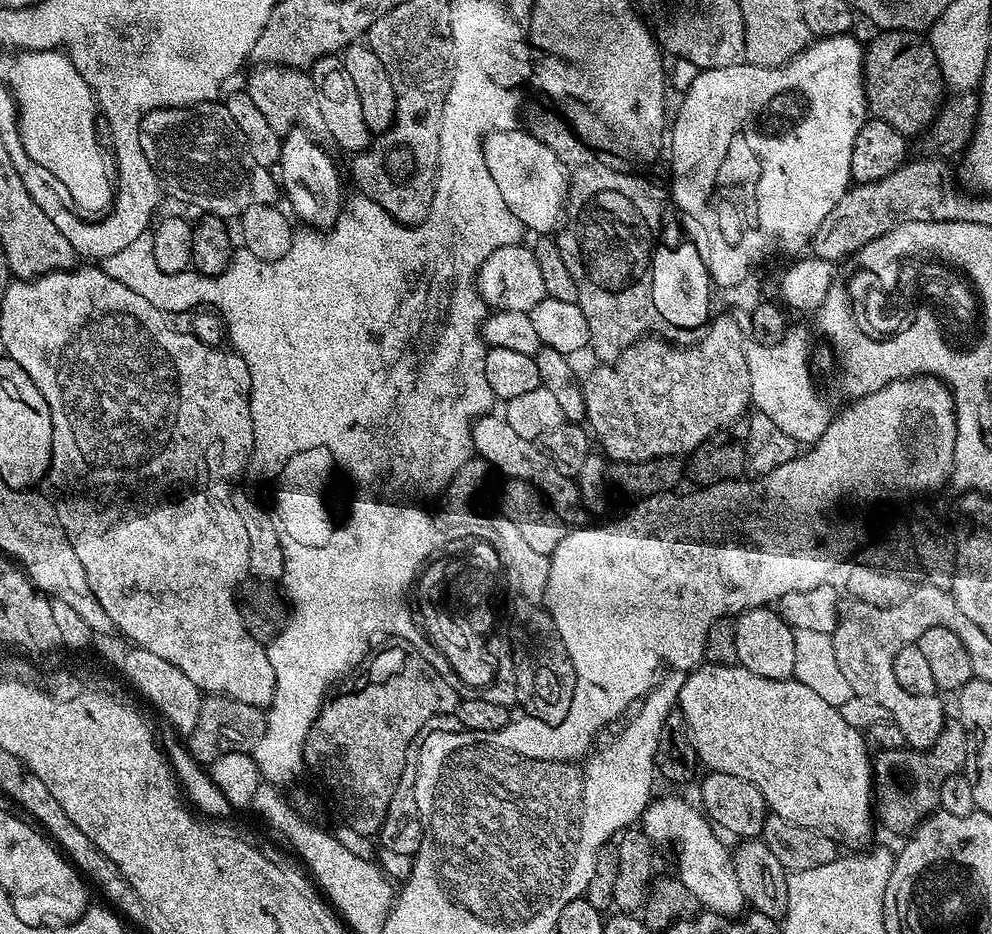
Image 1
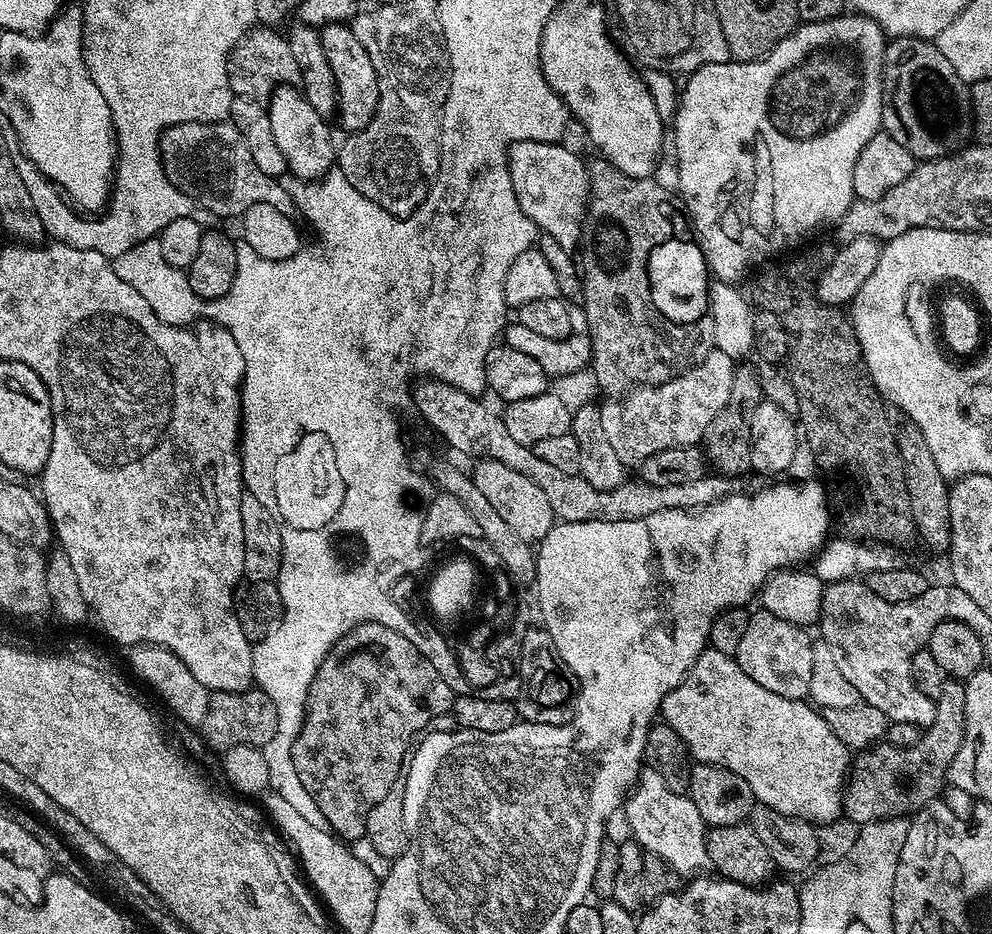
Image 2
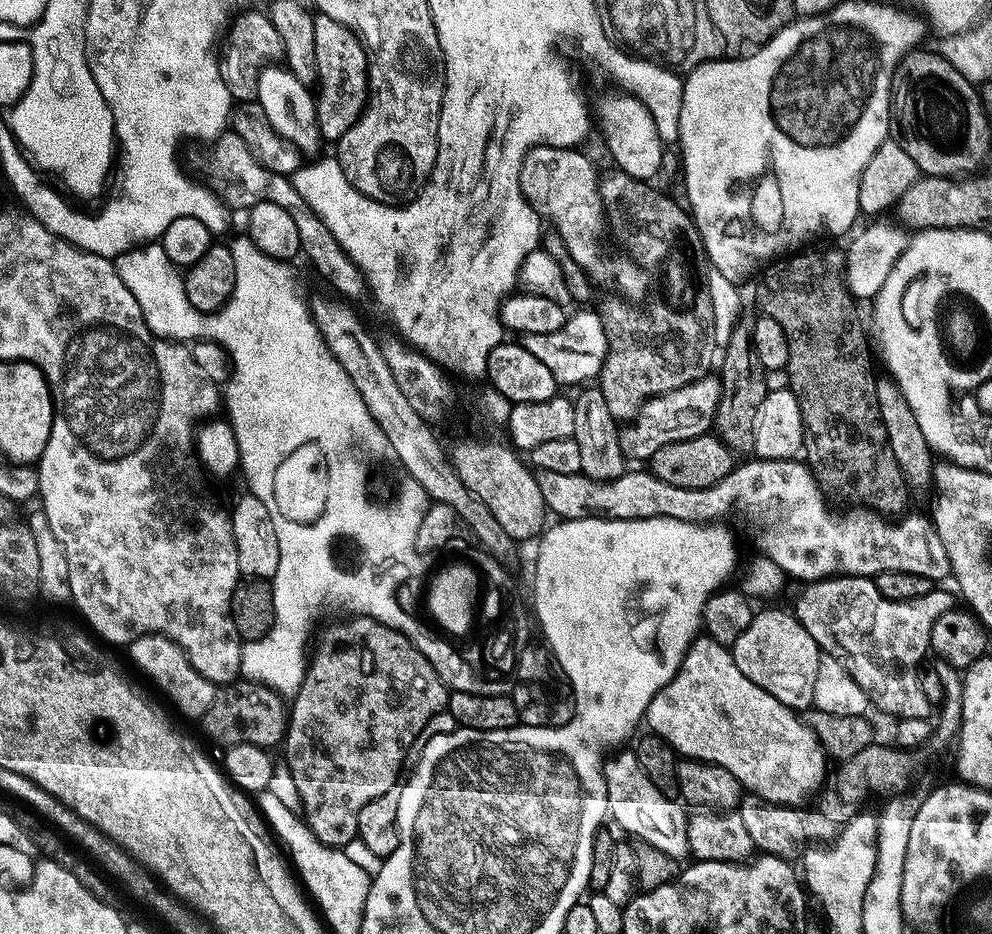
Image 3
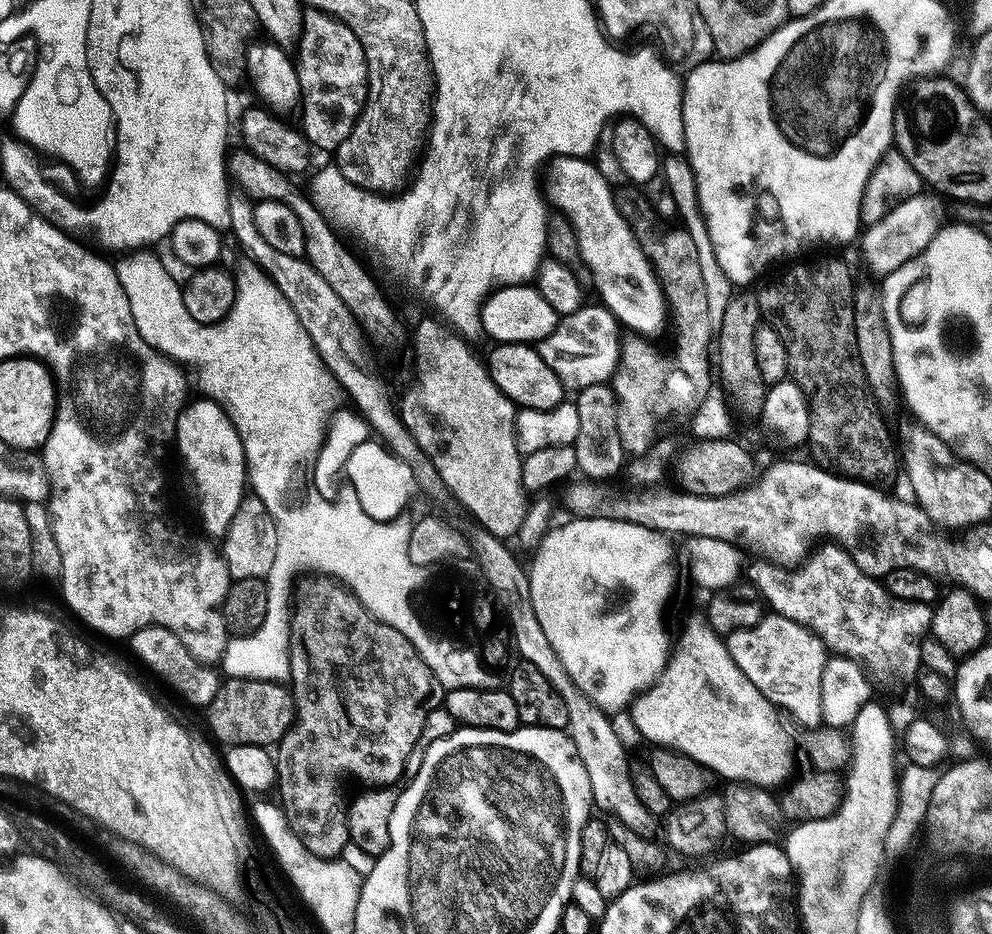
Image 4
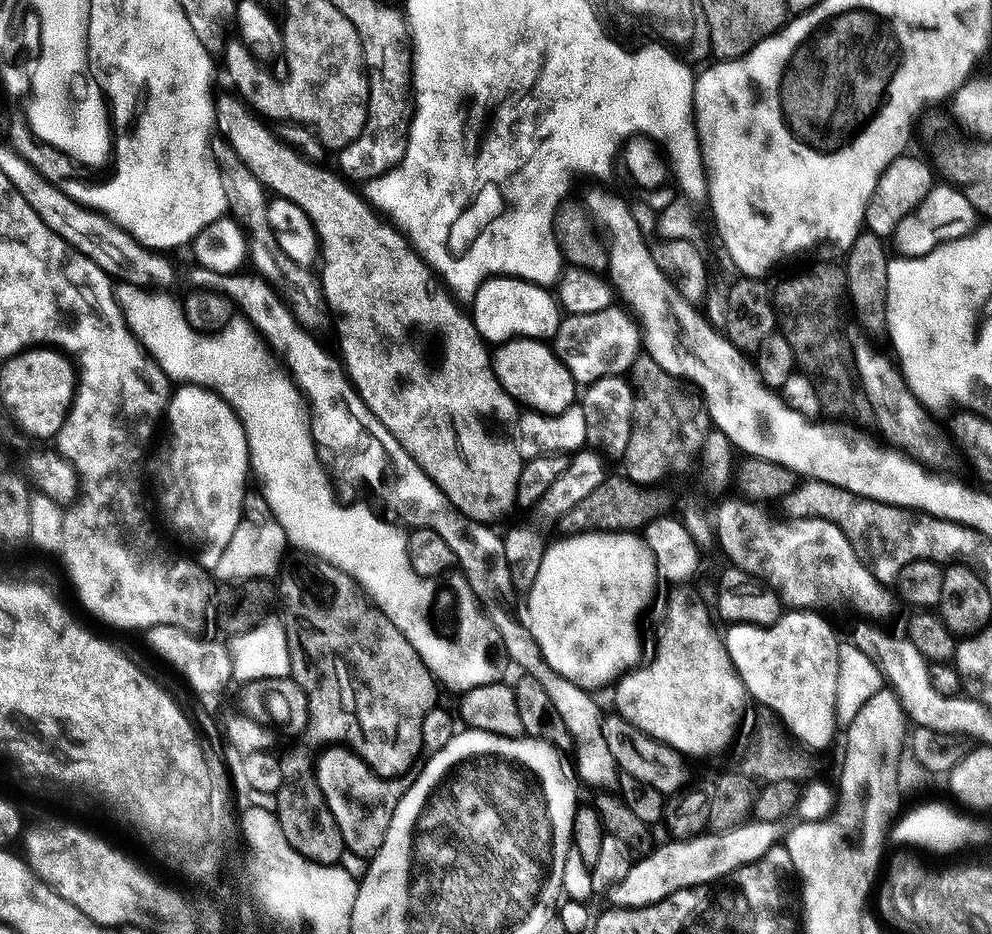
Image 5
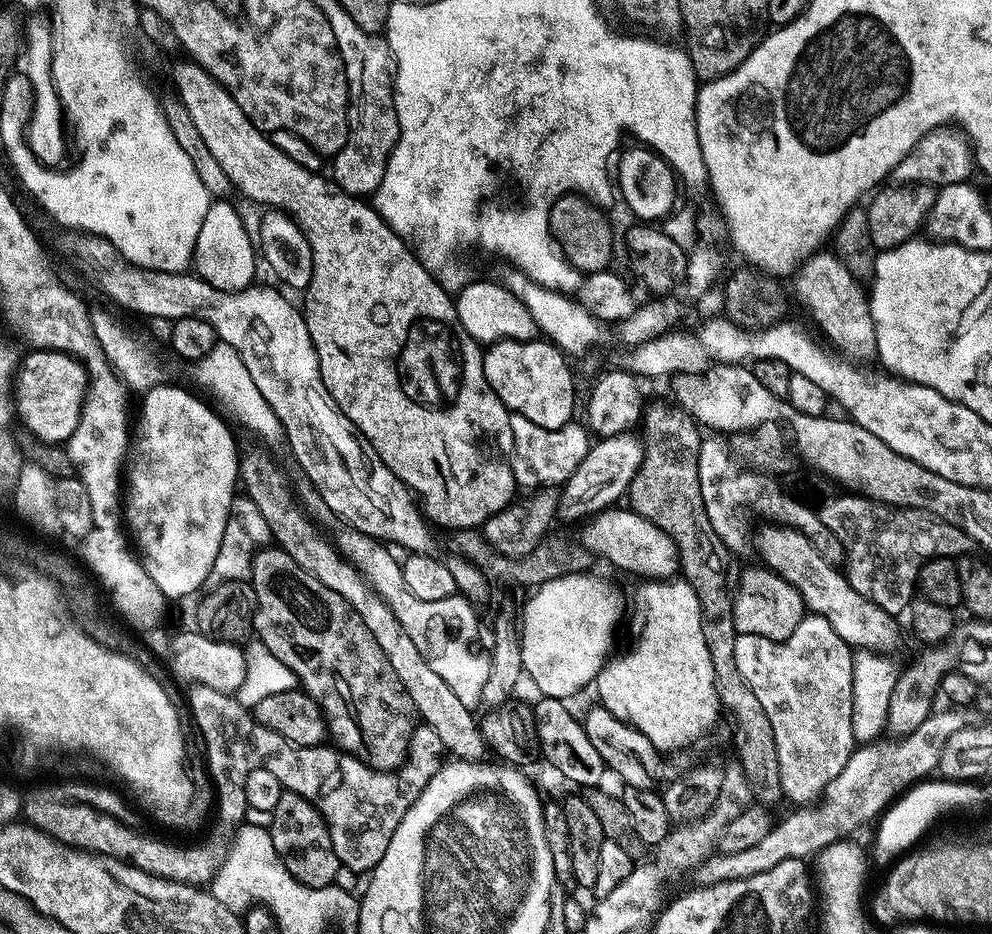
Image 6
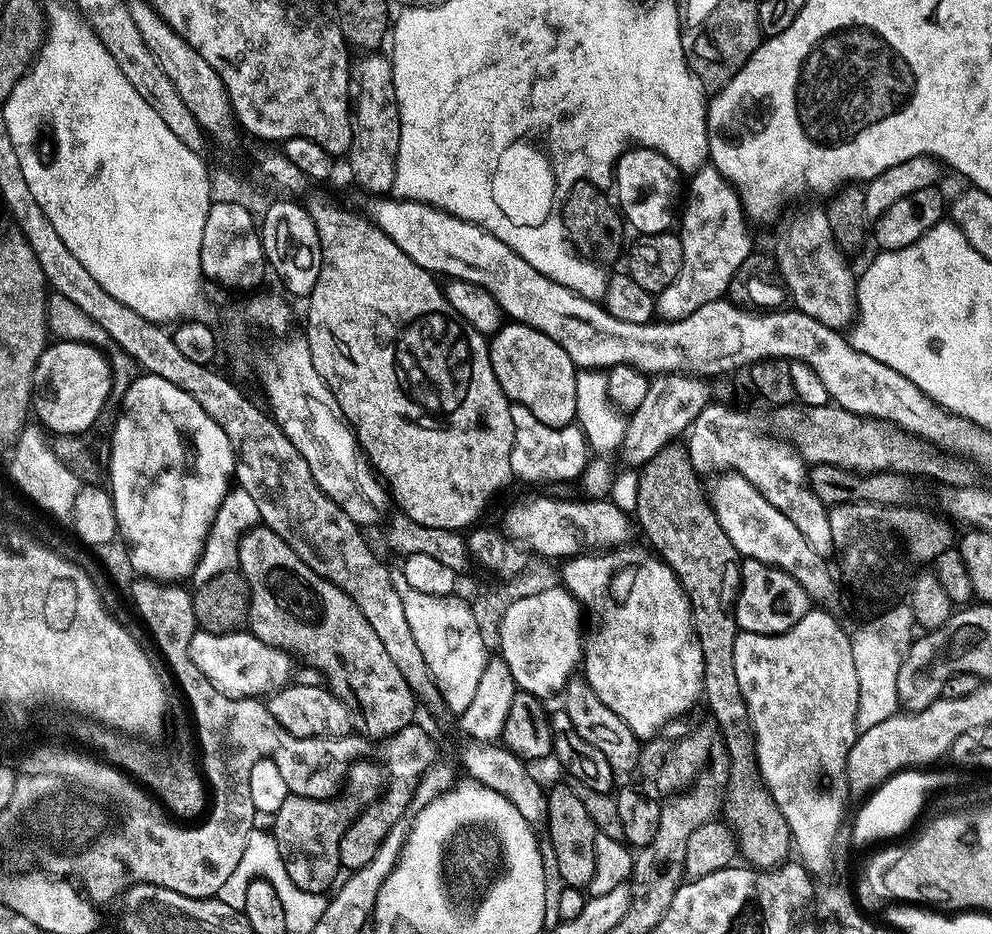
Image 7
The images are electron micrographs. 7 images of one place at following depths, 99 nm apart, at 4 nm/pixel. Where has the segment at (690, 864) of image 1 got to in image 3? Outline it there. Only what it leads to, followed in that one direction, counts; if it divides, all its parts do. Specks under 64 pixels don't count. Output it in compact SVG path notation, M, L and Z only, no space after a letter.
M621 749L620 753L603 761L602 770L606 782L606 798L608 799L608 816L616 819L620 828L629 832L629 837L650 842L650 846L658 846L658 850L666 850L666 854L677 858L689 855L686 842L686 812L675 800L668 800L650 782L637 762L635 751Z

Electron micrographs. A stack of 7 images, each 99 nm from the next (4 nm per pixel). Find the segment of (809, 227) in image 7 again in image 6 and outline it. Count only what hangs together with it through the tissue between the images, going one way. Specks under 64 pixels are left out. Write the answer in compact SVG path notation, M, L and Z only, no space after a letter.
M821 250L803 259L795 269L796 296L804 303L806 311L821 330L840 344L840 349L849 357L872 356L876 351L876 327L870 314L869 297L860 289L861 281L846 270L846 266L836 257L835 251Z

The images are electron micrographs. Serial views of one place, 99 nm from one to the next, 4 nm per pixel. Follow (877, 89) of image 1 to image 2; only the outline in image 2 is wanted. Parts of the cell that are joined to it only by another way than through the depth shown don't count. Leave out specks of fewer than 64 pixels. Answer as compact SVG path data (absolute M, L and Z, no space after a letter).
M897 36L885 43L882 128L894 142L906 146L917 162L951 156L973 139L968 89L933 41Z

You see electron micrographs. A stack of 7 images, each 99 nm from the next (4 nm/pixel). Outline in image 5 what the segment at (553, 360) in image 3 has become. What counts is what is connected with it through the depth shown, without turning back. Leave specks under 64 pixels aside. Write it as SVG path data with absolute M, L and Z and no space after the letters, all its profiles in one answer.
M613 306L594 314L568 314L554 337L556 356L570 370L577 385L587 386L603 376L624 376L642 352L642 329L623 307Z

